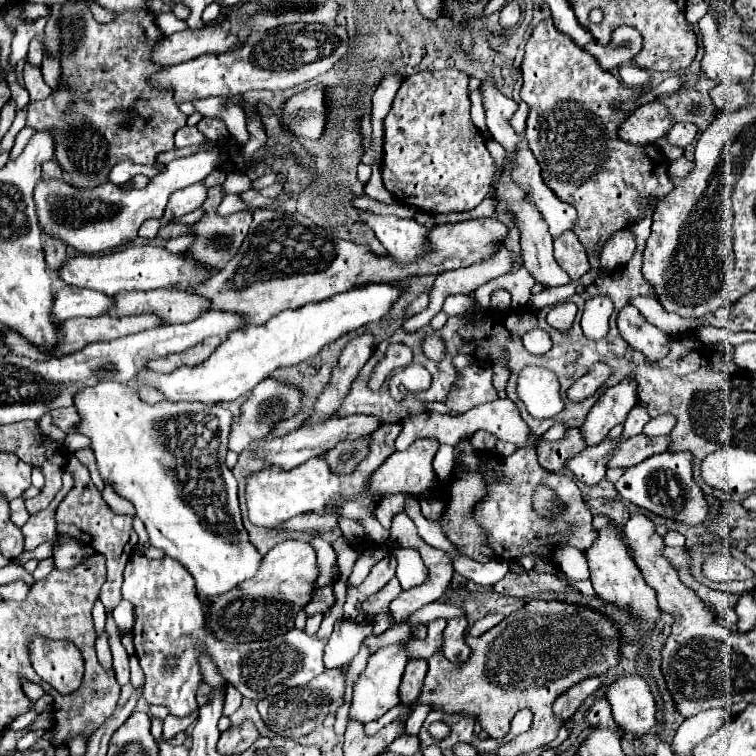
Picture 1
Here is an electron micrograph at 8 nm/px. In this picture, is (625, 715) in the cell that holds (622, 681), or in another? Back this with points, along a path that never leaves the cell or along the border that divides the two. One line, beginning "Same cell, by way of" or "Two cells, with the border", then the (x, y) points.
Same cell, by way of (624, 701)

